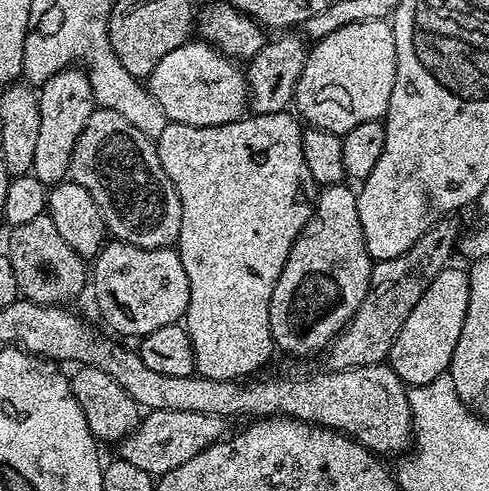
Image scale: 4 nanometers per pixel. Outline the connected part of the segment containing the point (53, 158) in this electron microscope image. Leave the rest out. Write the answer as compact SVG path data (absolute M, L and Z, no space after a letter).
M77 66L56 73L38 91L40 109L40 134L36 140L36 157L32 174L42 183L53 185L70 175L70 162L74 156L80 133L88 125L88 117L96 110L89 74Z

